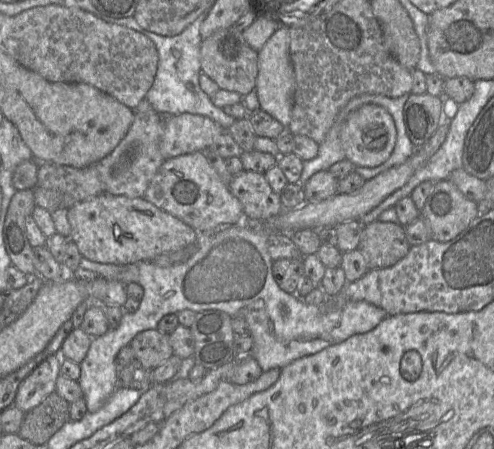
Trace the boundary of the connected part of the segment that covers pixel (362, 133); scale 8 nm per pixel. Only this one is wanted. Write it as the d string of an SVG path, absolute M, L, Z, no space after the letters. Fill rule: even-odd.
M365 104L352 111L342 124L340 142L346 159L355 166L376 167L393 152L397 138L395 123L388 111L375 104Z

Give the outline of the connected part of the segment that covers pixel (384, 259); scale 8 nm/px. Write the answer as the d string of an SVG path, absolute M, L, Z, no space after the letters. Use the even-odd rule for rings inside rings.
M375 220L363 226L359 249L369 270L391 267L408 253L411 245L398 222Z

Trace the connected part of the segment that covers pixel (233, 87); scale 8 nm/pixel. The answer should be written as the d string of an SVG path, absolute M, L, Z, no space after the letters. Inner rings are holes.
M232 26L218 30L202 40L200 64L201 72L215 81L220 89L245 96L255 89L258 75L258 52L247 44L242 31Z

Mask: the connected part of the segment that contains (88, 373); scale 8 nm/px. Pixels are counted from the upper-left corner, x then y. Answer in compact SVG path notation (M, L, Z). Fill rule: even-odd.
M123 311L123 317L118 327L110 328L104 335L94 337L85 359L80 363L81 374L78 383L83 391L83 398L89 413L98 411L118 387L116 357L120 350L130 345L134 337L139 334L137 331L133 335L132 331L125 331L124 322L128 317L134 317L134 313L124 313Z

